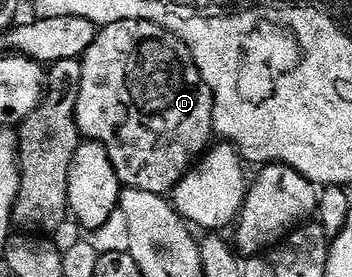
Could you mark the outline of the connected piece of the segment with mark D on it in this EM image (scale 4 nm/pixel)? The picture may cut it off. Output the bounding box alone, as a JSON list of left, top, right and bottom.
[77,19,215,194]

